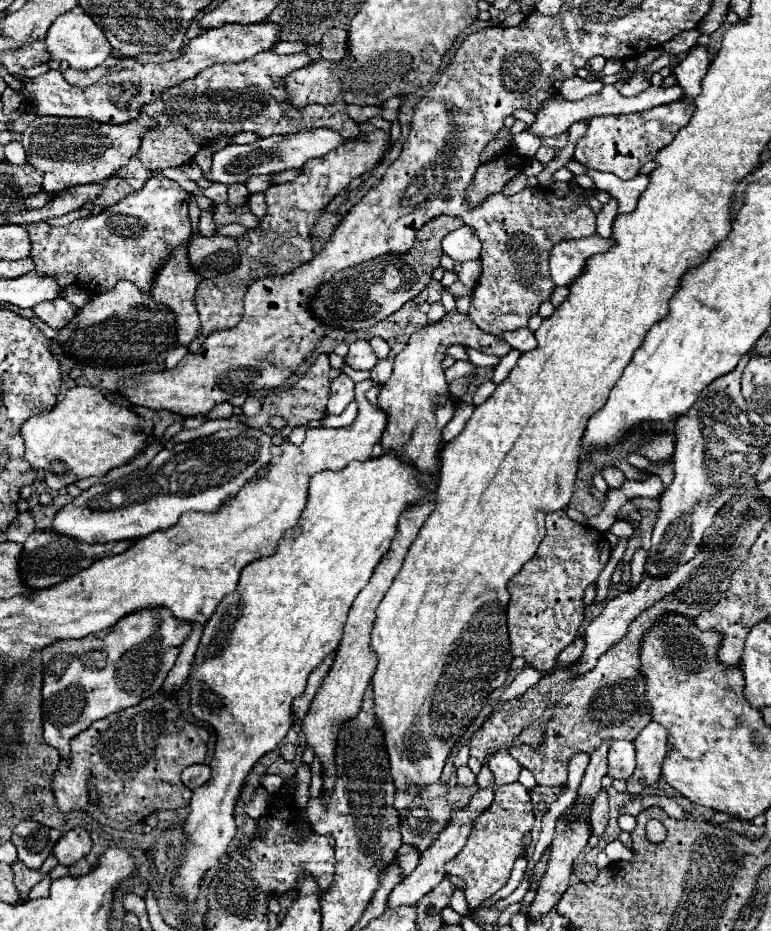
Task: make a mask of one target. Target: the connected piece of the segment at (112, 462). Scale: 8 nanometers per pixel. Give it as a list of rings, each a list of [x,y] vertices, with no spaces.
[[[74,386],[48,412],[32,414],[20,434],[26,442],[26,460],[36,470],[48,470],[46,484],[52,490],[66,488],[88,476],[104,476],[112,468],[132,460],[152,436],[152,422],[142,420],[134,410],[110,402],[100,390]]]

